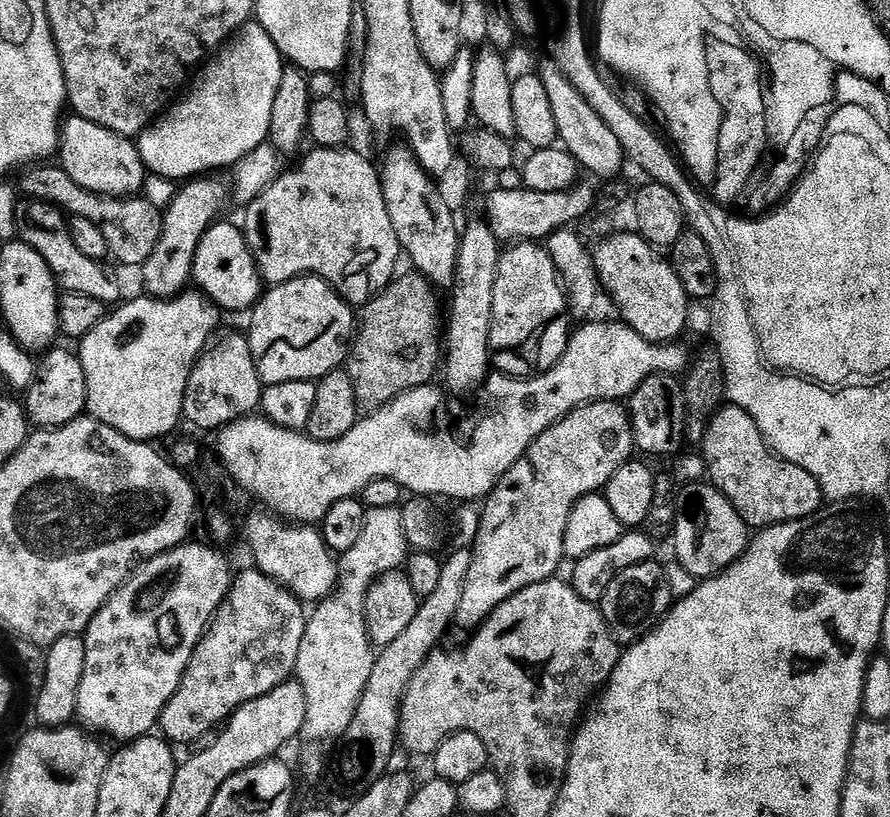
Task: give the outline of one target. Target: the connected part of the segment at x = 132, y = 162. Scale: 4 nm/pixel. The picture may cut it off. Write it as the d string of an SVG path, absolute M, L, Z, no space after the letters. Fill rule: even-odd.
M75 114L59 125L60 159L58 164L66 174L78 184L90 191L107 194L128 194L146 177L144 161L140 158L140 149L127 136L106 130L94 122Z

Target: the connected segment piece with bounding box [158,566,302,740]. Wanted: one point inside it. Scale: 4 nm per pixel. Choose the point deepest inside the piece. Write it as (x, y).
(257, 618)

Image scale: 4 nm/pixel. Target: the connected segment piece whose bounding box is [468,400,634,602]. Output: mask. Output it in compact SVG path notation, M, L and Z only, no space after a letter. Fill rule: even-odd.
M614 400L583 404L545 429L529 446L524 456L504 472L483 501L484 508L480 512L476 541L471 547L471 563L472 572L484 572L484 576L472 576L472 588L468 588L468 596L483 596L486 602L492 602L497 599L496 591L500 584L507 580L519 585L533 578L547 577L548 567L558 563L560 556L562 557L564 519L575 500L585 492L603 489L613 471L631 457L628 456L631 452L634 452L634 441L630 416Z

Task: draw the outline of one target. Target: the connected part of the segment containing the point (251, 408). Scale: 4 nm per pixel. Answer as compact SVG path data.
M232 334L216 348L211 347L197 359L185 377L181 393L181 413L194 425L219 429L253 413L261 403L262 381L257 374L247 337Z

